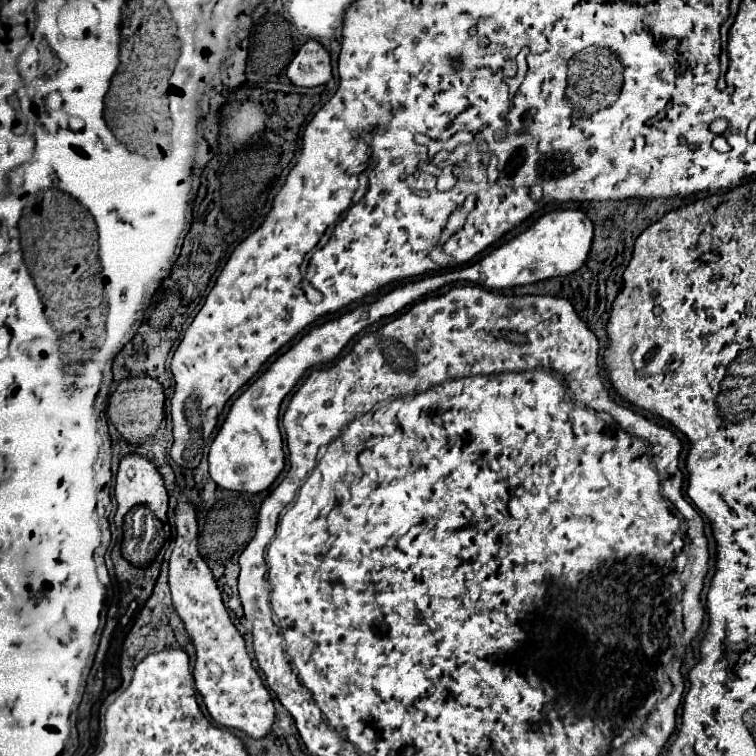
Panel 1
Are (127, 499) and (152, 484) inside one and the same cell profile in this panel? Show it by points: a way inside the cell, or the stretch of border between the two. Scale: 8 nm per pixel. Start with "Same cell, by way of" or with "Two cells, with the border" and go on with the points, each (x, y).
Same cell, by way of (140, 494)

